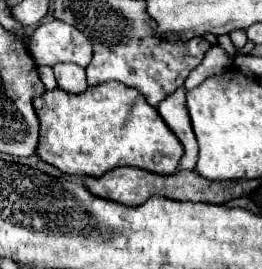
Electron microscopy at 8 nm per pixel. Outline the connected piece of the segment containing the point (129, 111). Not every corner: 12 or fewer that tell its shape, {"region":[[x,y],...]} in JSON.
{"region":[[120,82],[34,100],[38,156],[172,174],[180,140]]}

